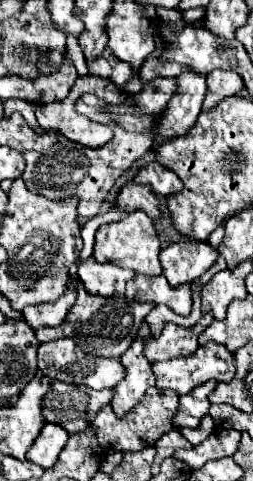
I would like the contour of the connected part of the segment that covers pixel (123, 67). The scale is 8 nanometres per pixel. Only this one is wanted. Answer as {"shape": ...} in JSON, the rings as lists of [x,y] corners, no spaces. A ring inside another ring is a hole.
{"shape":[[[117,63],[117,65],[113,67],[111,79],[113,79],[113,83],[115,83],[117,87],[125,89],[125,83],[127,83],[131,77],[133,77],[133,71],[131,71],[131,65],[129,65],[129,63]]]}

